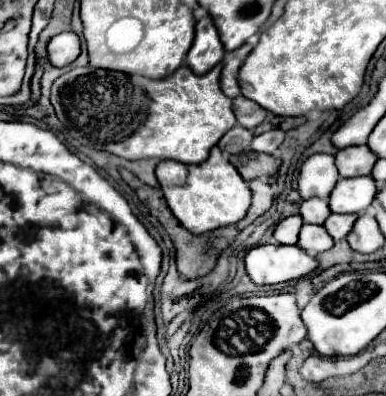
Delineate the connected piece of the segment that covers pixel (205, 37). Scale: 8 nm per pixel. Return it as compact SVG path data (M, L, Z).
M203 17L201 21L197 21L195 39L185 57L185 63L189 67L193 67L193 71L197 75L205 75L223 59L223 53L225 53L225 49L219 41L219 35L217 35L217 29L215 29L211 17Z

